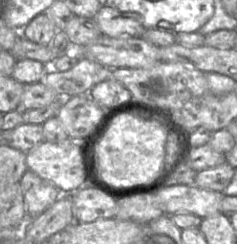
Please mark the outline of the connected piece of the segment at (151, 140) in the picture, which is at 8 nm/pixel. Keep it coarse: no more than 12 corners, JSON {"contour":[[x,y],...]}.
{"contour":[[118,114],[92,149],[92,177],[113,189],[152,182],[165,128]]}

